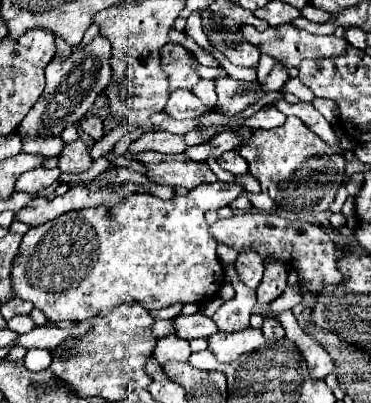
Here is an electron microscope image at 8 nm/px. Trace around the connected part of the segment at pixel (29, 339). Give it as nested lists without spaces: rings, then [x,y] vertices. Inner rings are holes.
[[[60,321],[60,323],[54,323],[54,325],[34,327],[30,333],[18,335],[16,345],[22,345],[22,347],[26,347],[26,349],[40,347],[40,349],[54,351],[54,349],[60,345],[60,341],[62,341],[66,335],[77,337],[78,335],[88,333],[88,331],[91,329],[90,325],[88,325],[86,322],[78,323],[74,326],[72,321]],[[58,327],[60,327],[60,329],[58,329]]]

